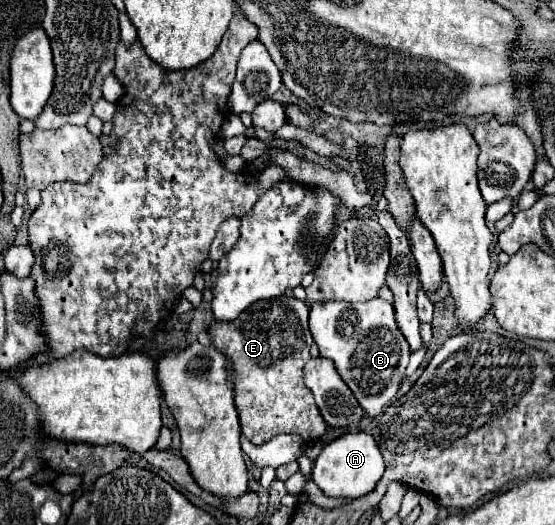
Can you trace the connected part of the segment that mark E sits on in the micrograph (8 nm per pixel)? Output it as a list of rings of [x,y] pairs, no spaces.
[[[282,295],[282,297],[274,297],[274,299],[266,299],[266,301],[258,301],[258,303],[250,305],[250,309],[244,309],[244,311],[238,315],[238,319],[234,319],[234,321],[216,321],[214,325],[208,327],[208,333],[210,333],[210,337],[212,337],[214,347],[216,347],[220,353],[224,353],[224,355],[232,361],[232,371],[236,373],[236,379],[234,379],[234,405],[236,405],[238,419],[240,419],[240,425],[242,425],[242,433],[244,433],[246,439],[248,439],[250,443],[254,443],[254,445],[264,445],[270,437],[280,435],[280,433],[300,433],[302,439],[304,439],[306,443],[310,443],[310,441],[316,441],[318,437],[322,437],[324,431],[326,431],[326,423],[324,423],[324,419],[322,419],[322,415],[320,415],[320,411],[318,411],[318,407],[316,407],[316,403],[314,403],[314,397],[312,397],[310,389],[306,389],[306,385],[302,383],[302,367],[304,367],[306,361],[310,359],[310,345],[312,345],[312,335],[310,335],[310,331],[308,331],[308,309],[310,309],[310,307],[308,307],[304,301],[300,301],[300,299],[296,299],[296,297]]]

